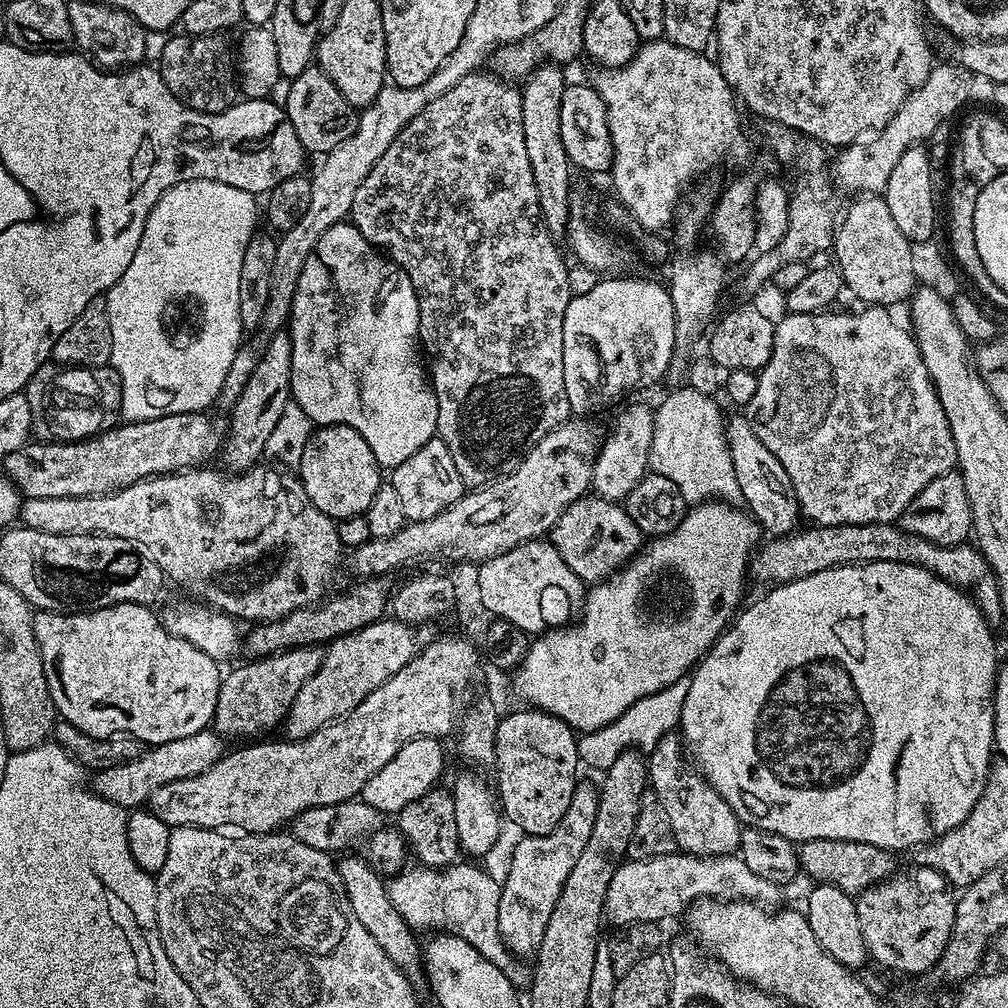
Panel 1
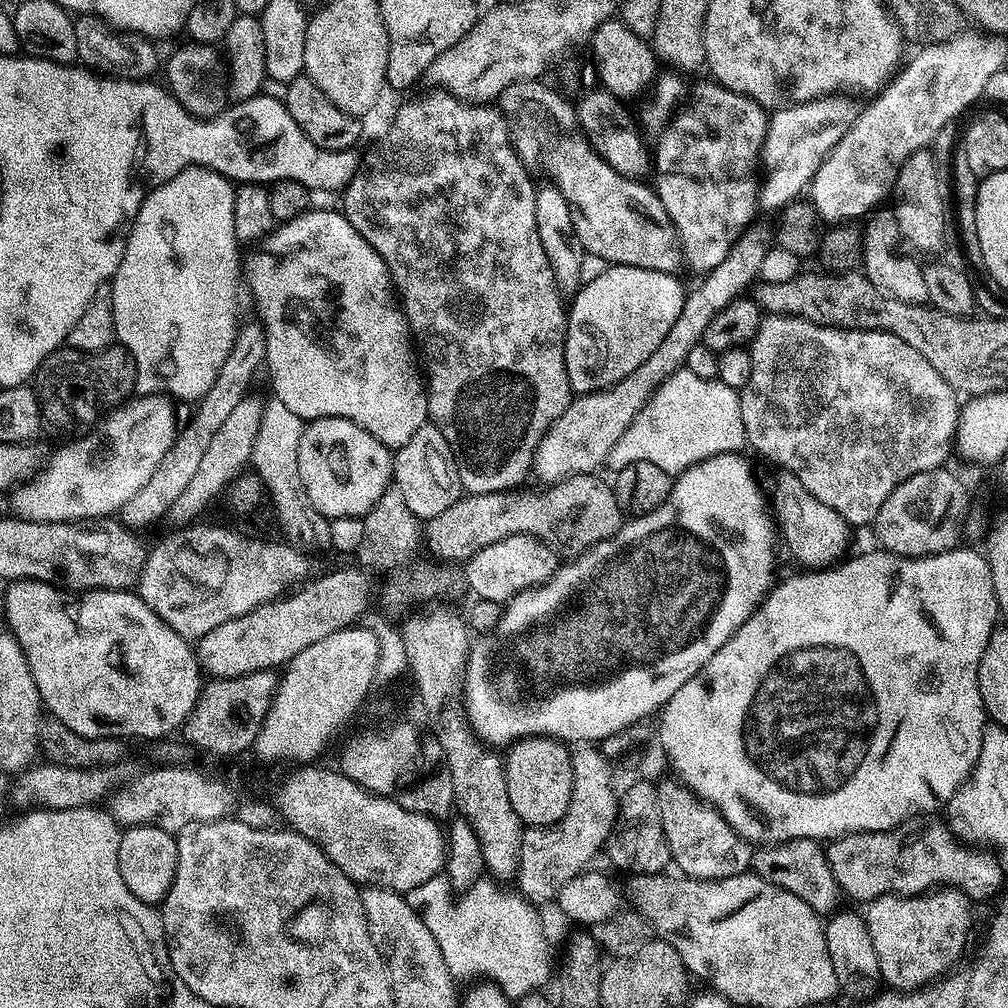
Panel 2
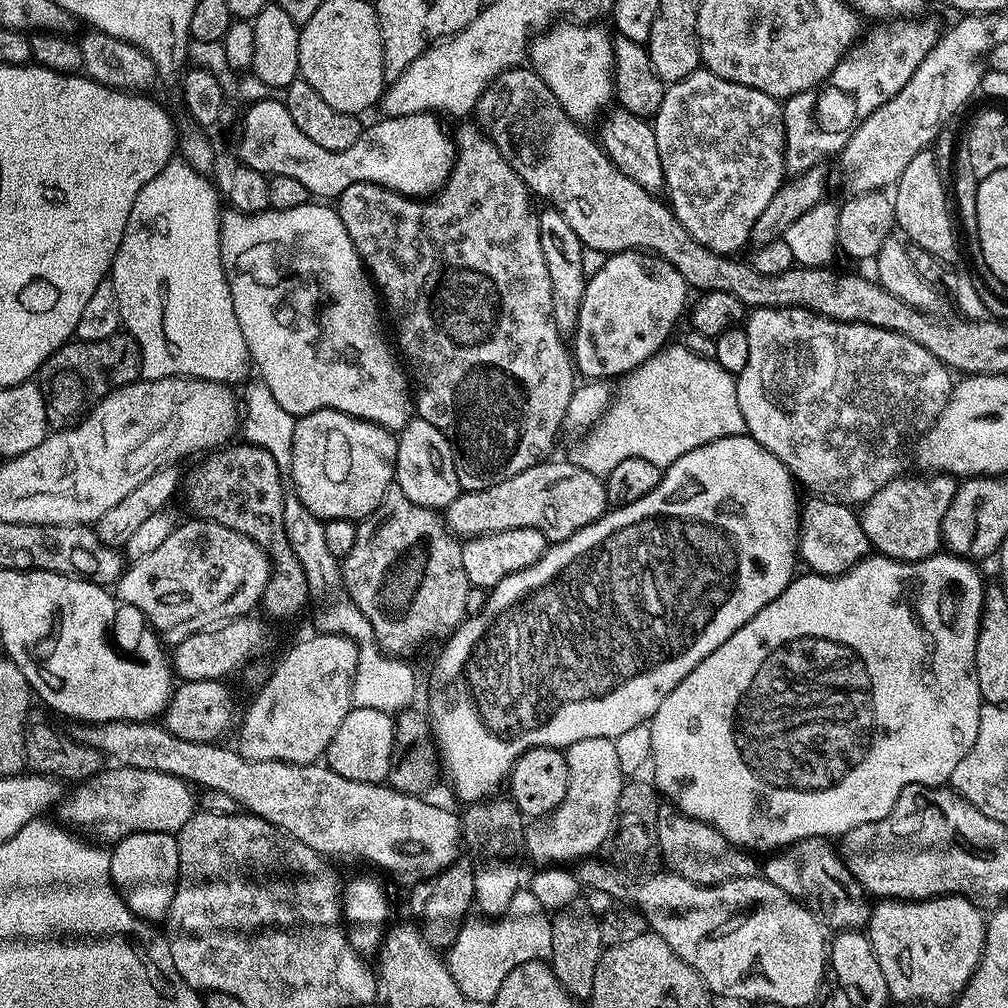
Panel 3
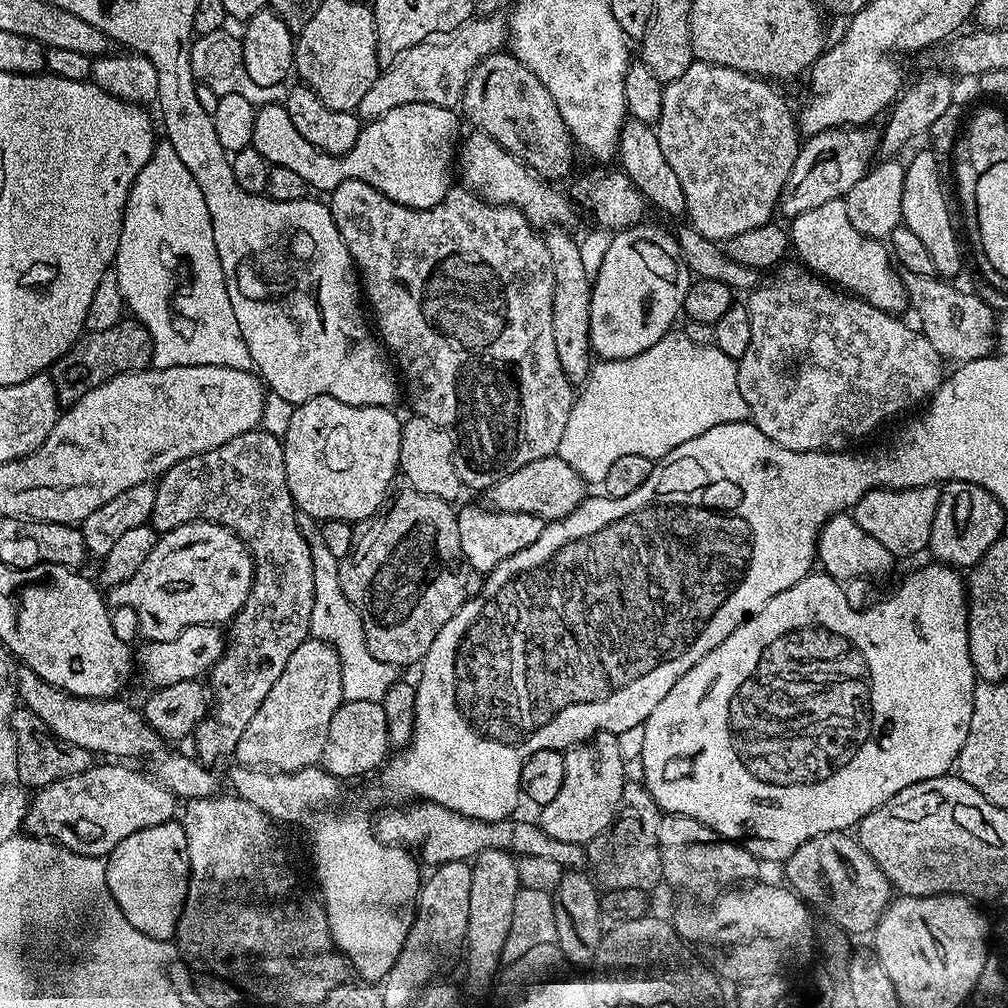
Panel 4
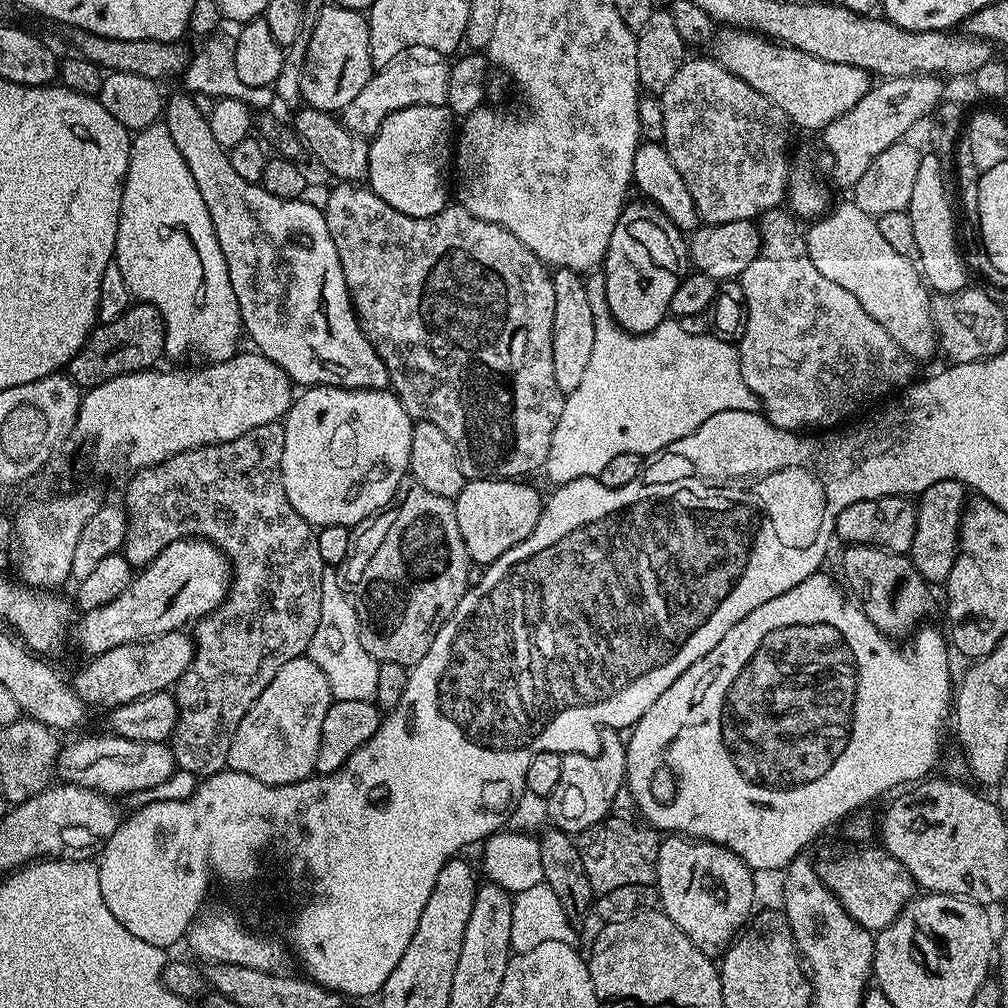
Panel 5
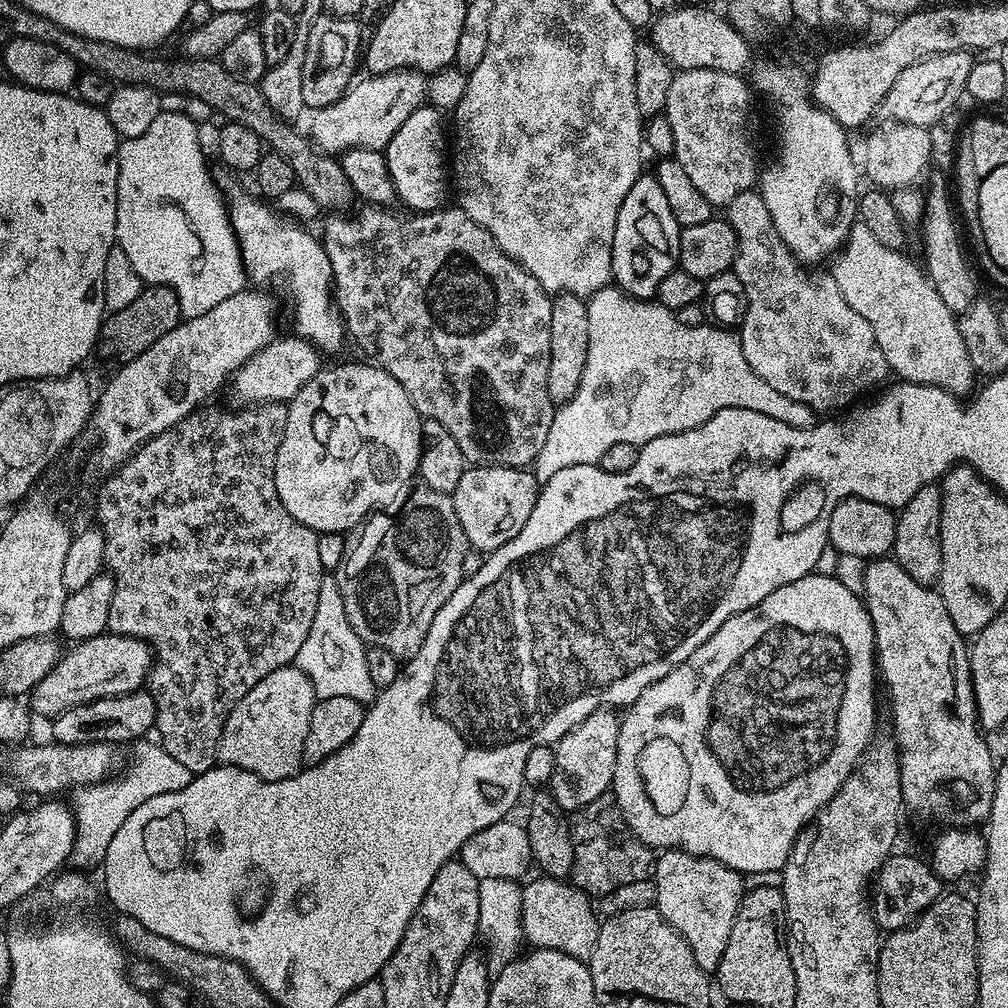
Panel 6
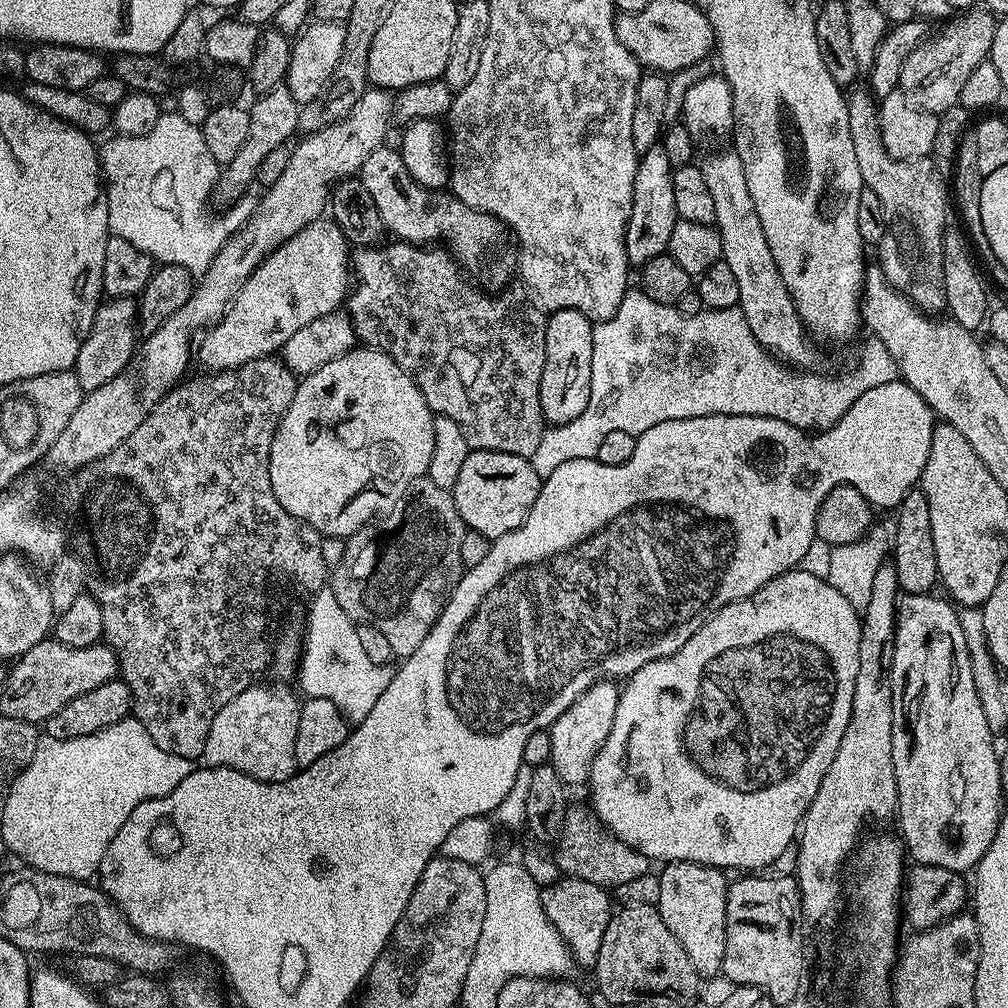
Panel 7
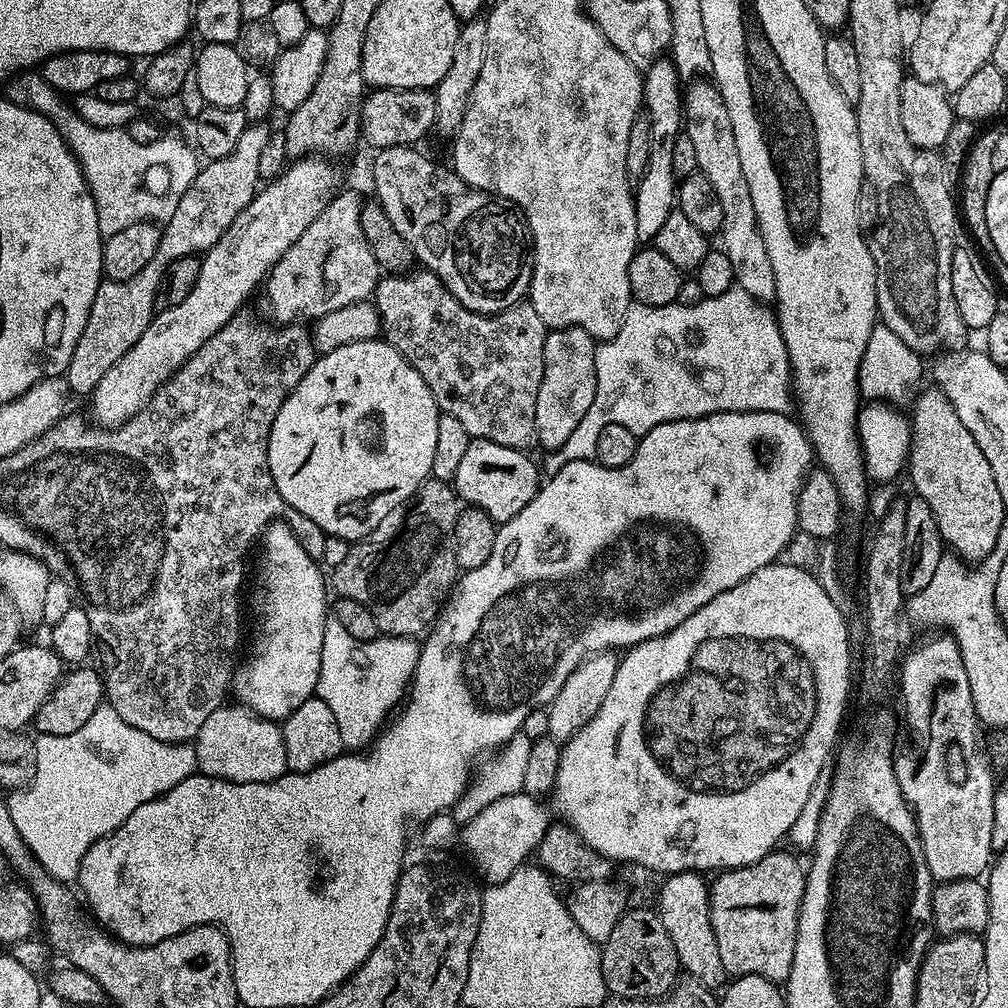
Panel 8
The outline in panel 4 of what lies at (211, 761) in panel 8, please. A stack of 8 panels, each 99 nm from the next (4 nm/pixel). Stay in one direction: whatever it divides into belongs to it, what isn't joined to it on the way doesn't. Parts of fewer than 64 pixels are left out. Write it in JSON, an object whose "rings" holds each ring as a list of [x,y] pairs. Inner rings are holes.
{"rings":[[[306,639],[294,654],[290,654],[290,662],[286,662],[286,670],[270,686],[270,694],[258,706],[258,714],[250,718],[246,730],[242,730],[242,738],[238,738],[238,746],[234,753],[237,765],[245,768],[259,768],[273,772],[297,772],[303,768],[319,765],[326,750],[326,734],[330,734],[330,718],[334,718],[334,710],[345,701],[342,694],[342,666],[338,654],[321,640]]]}

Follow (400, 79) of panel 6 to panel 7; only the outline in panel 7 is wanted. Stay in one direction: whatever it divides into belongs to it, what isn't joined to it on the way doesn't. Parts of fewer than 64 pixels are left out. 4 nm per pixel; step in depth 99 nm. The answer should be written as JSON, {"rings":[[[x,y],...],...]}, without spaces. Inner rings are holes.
{"rings":[[[372,86],[364,91],[346,118],[317,132],[307,133],[303,137],[304,141],[297,148],[291,149],[286,171],[278,177],[278,182],[267,185],[265,192],[268,193],[261,198],[257,208],[251,209],[248,221],[220,247],[214,262],[210,262],[208,269],[199,277],[199,287],[193,291],[186,306],[166,318],[158,330],[147,333],[144,357],[136,368],[136,376],[142,383],[152,384],[155,380],[161,380],[164,384],[175,385],[181,379],[179,376],[188,368],[188,359],[194,356],[192,331],[199,324],[208,326],[219,320],[240,287],[270,252],[280,248],[306,225],[321,219],[323,212],[320,211],[329,207],[330,193],[340,181],[355,177],[366,158],[370,158],[374,150],[385,147],[388,123],[393,123],[393,120],[393,93]]]}

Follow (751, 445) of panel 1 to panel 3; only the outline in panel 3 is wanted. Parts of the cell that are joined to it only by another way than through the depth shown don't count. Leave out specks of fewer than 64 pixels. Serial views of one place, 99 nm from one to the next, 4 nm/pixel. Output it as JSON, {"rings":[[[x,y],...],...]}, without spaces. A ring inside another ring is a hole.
{"rings":[[[812,498],[816,500],[803,501],[798,512],[798,556],[801,561],[809,564],[813,573],[821,576],[840,576],[848,572],[869,555],[870,545],[866,534],[860,525],[859,515],[849,505],[841,504],[831,498]]]}

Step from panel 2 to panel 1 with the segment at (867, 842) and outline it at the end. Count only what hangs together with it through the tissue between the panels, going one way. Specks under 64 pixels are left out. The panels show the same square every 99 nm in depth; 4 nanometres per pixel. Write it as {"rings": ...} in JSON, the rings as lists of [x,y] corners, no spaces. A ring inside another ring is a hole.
{"rings":[[[814,838],[803,841],[798,848],[799,871],[806,874],[816,884],[838,886],[838,890],[849,894],[859,894],[873,888],[881,880],[888,879],[897,871],[897,857],[891,852],[883,852],[878,846],[845,840]]]}

